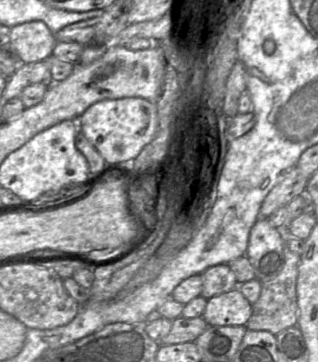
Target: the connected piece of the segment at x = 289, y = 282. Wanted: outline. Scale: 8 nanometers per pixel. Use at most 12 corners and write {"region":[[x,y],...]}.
{"region":[[300,256],[262,284],[247,330],[277,335],[296,326]]}

